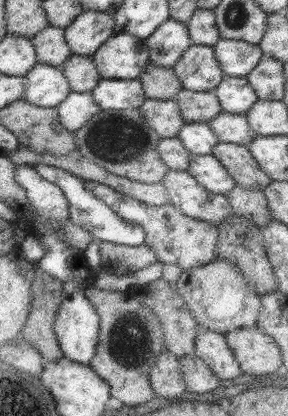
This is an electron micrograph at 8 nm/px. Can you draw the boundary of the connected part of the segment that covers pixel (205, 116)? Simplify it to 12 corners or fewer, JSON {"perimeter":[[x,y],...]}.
{"perimeter":[[180,89],[174,100],[185,123],[222,111],[214,93]]}

